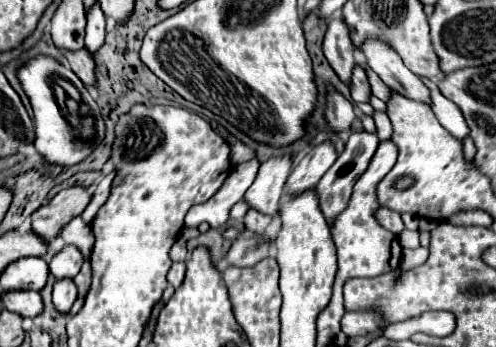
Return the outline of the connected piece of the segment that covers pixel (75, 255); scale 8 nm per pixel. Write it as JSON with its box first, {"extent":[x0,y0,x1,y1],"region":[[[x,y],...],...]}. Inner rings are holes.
{"extent":[49,245,83,277],"region":[[[65,245],[49,263],[49,271],[57,277],[75,277],[83,265],[83,253],[75,245]]]}

